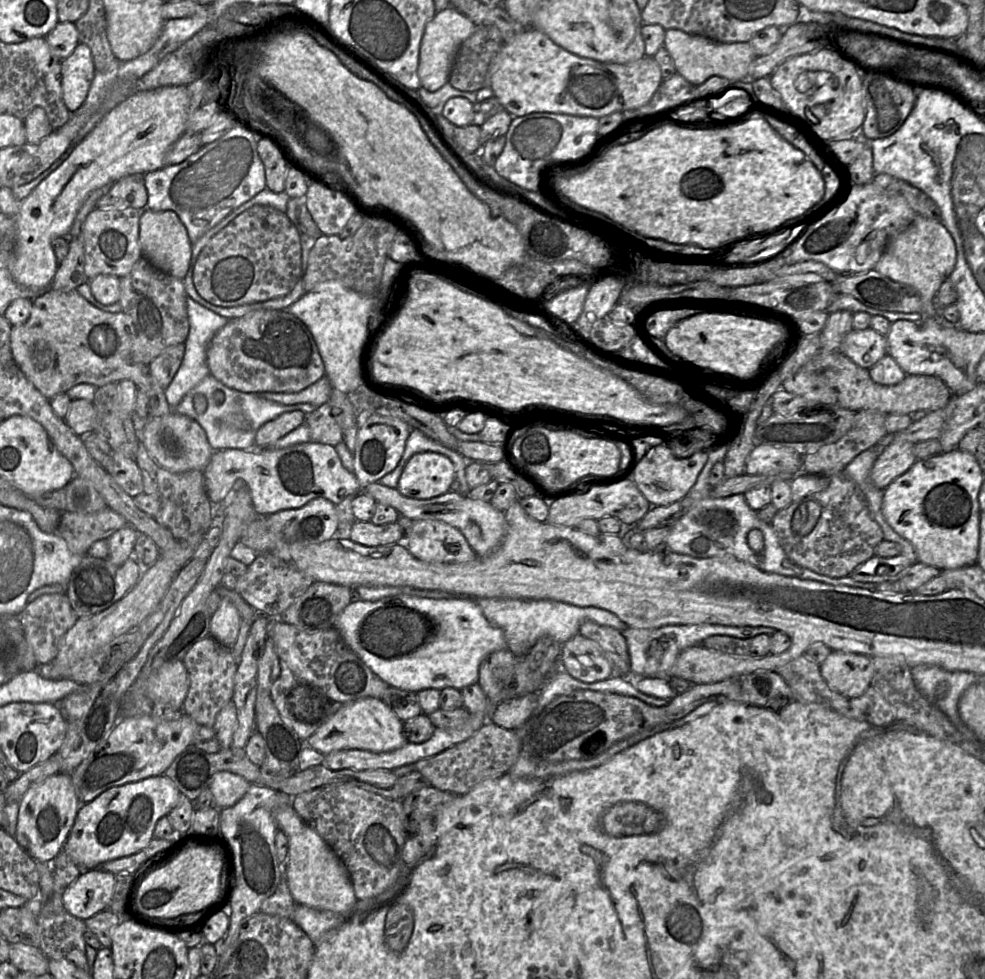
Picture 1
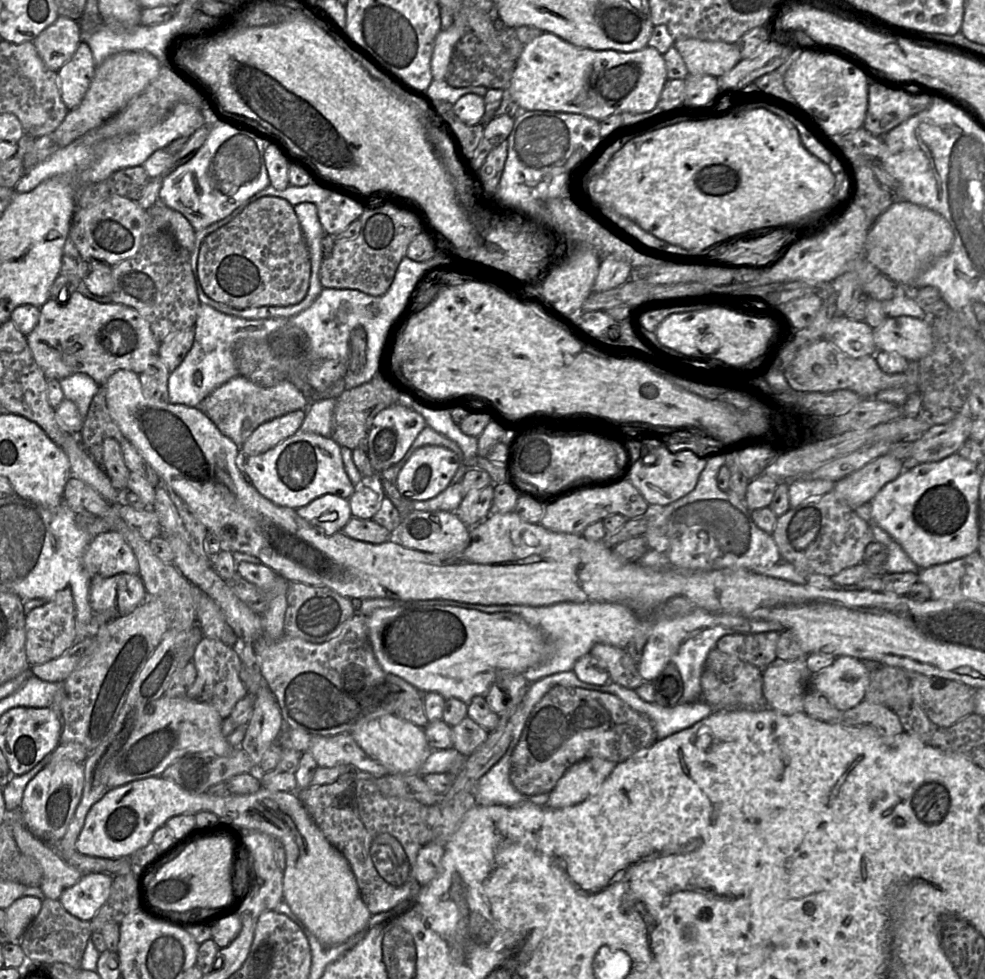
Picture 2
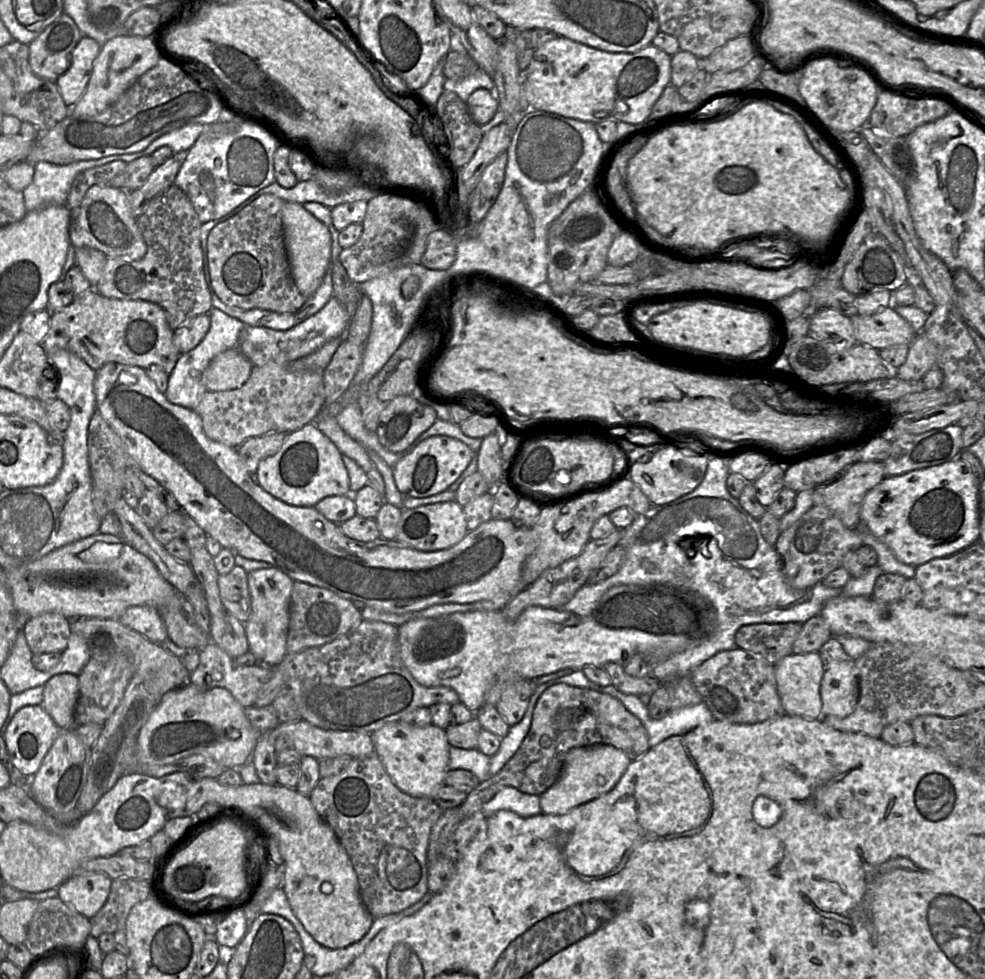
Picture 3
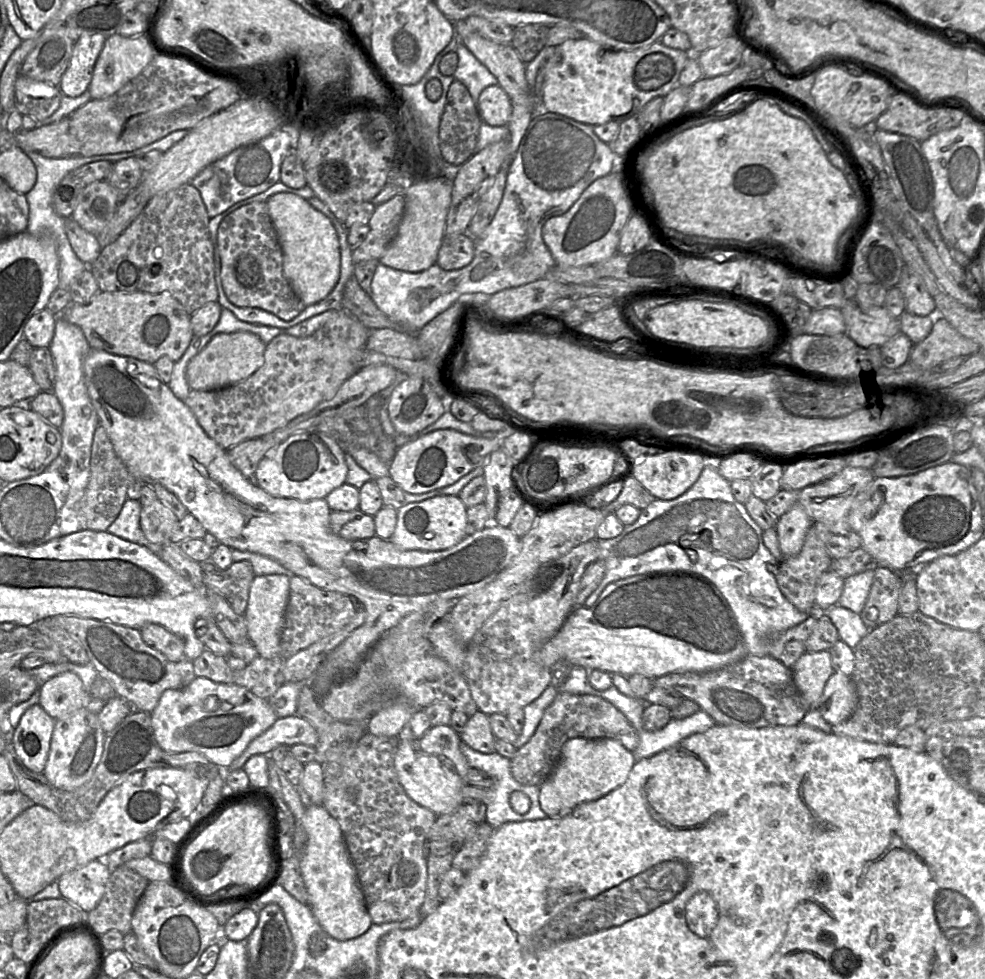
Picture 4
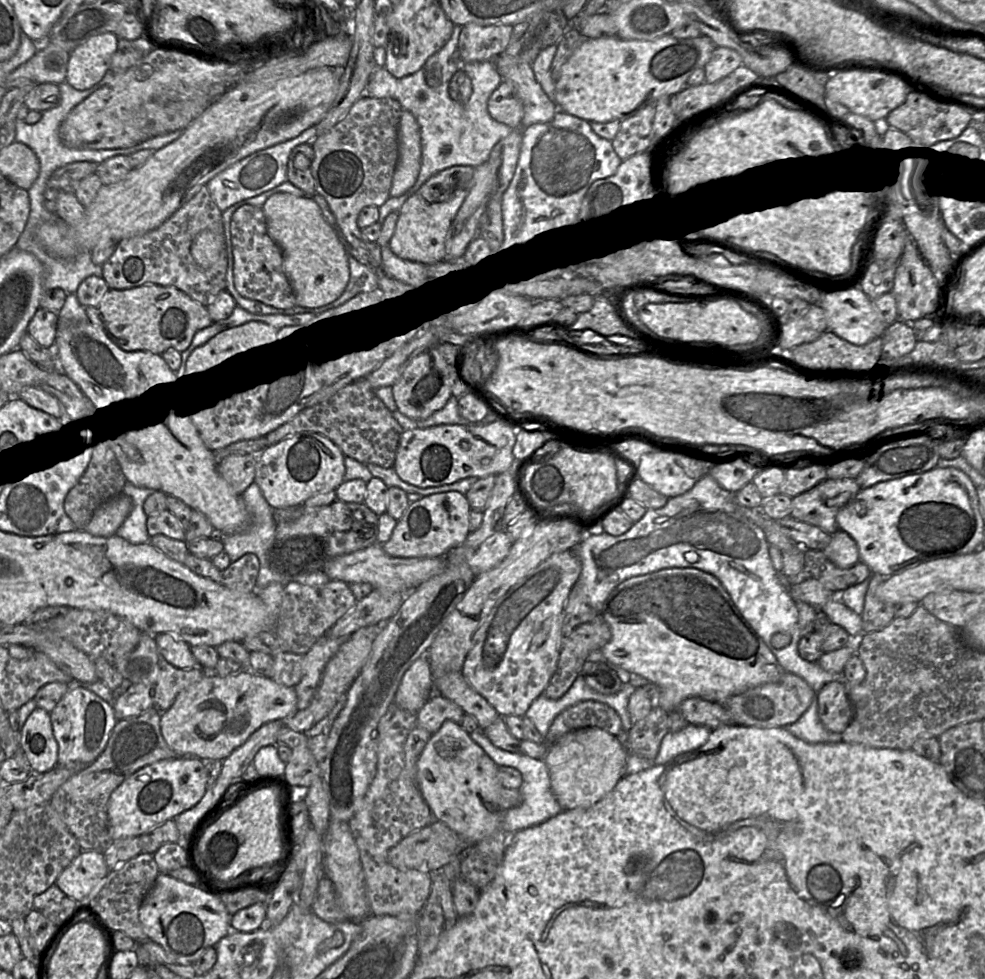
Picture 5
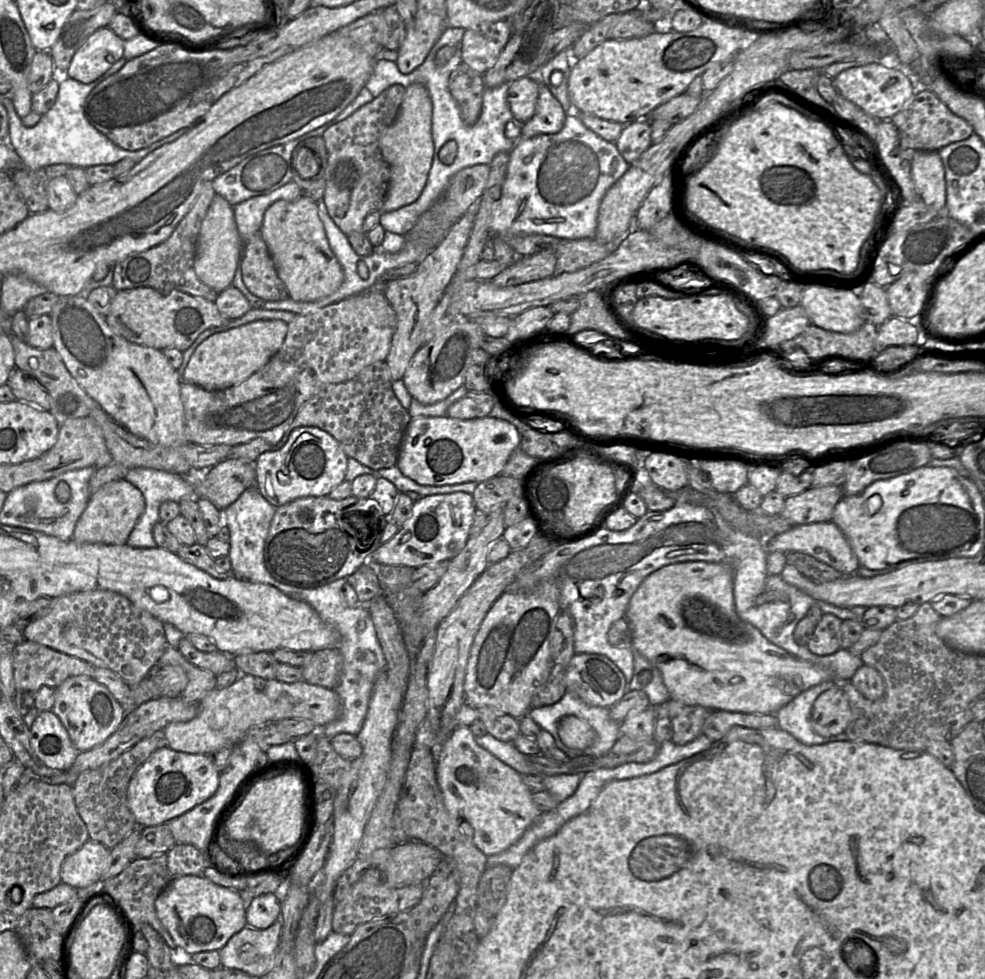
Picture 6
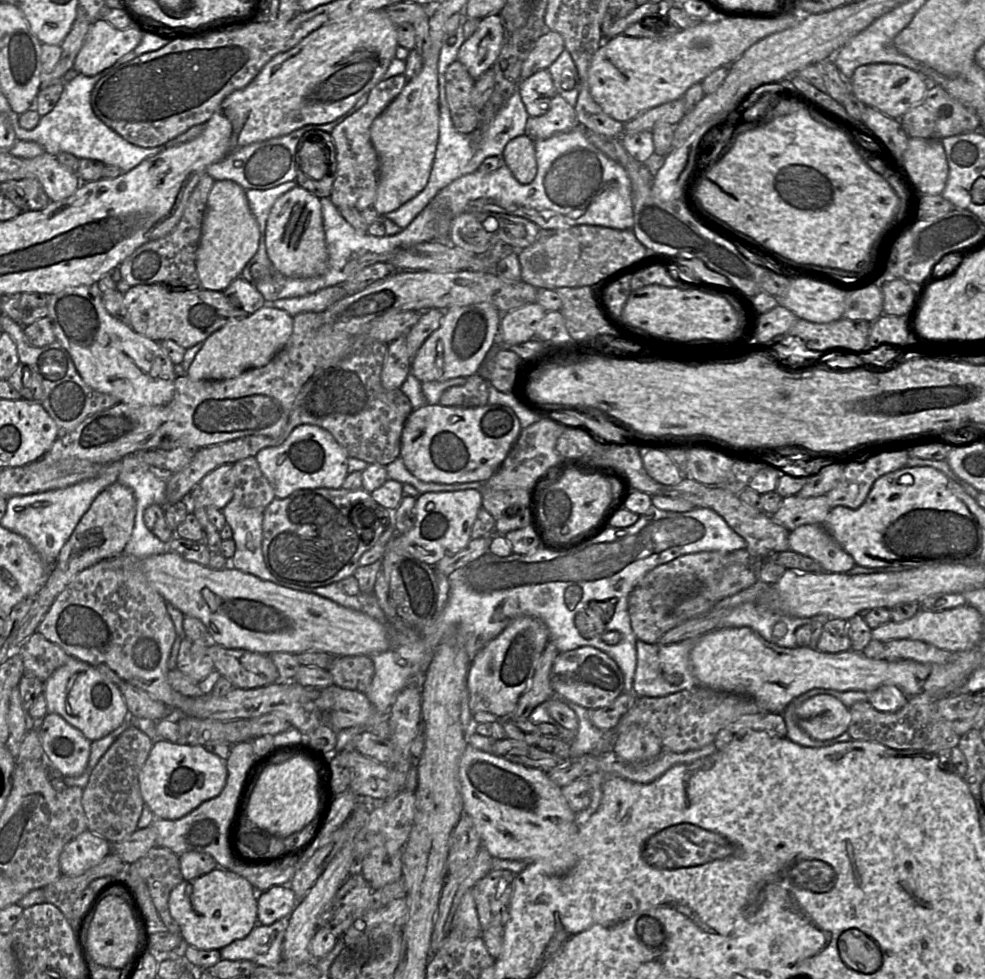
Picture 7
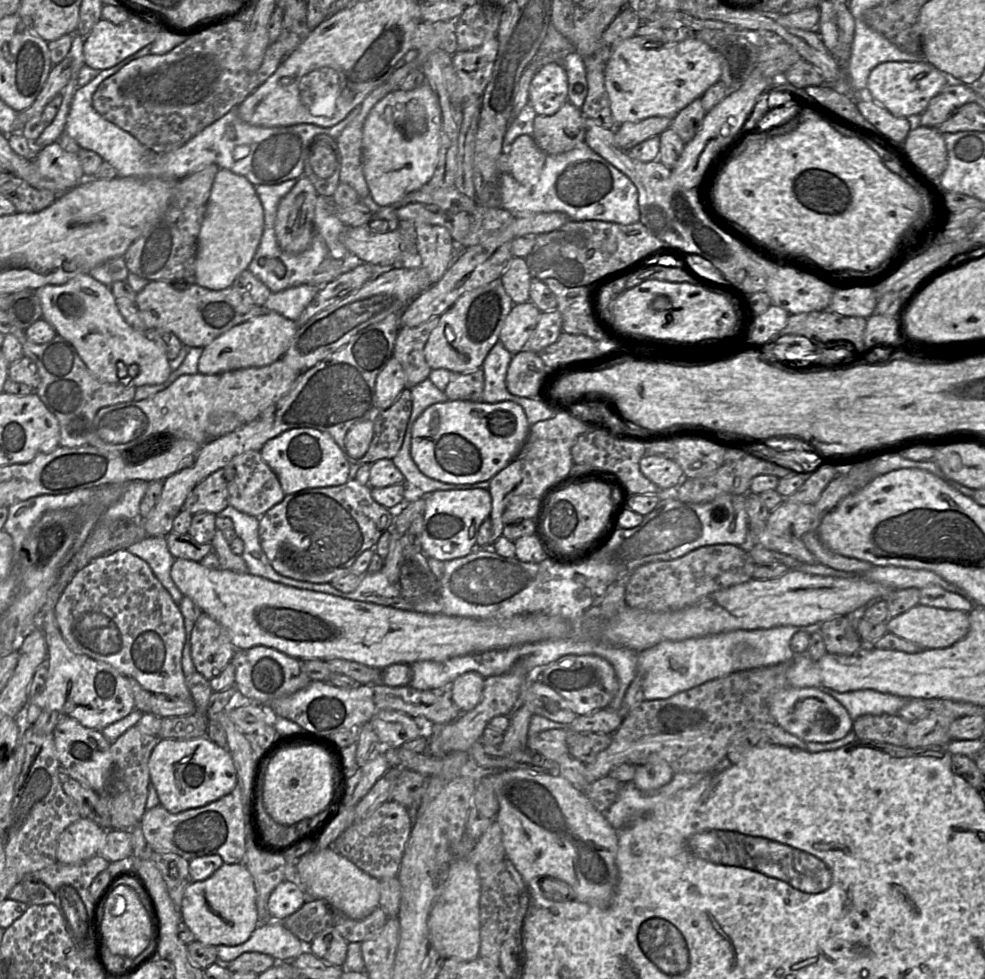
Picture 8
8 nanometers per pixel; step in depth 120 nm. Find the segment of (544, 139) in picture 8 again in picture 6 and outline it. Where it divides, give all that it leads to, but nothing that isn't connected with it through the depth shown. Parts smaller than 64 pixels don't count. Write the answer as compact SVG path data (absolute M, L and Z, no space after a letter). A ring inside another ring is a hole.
M539 83L534 115L521 127L523 138L559 132L565 122L566 112L560 102L544 84Z

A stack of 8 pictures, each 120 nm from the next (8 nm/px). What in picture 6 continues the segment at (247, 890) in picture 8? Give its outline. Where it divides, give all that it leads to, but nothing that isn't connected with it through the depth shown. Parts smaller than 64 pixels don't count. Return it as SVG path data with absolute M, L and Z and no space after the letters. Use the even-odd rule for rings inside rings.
M203 875L173 877L155 901L156 914L168 931L176 953L192 955L198 952L218 951L246 925L246 901L231 888L215 884Z

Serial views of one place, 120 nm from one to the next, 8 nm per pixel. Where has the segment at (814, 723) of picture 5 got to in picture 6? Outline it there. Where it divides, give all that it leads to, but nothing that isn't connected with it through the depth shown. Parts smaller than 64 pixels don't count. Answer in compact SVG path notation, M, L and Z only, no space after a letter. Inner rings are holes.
M827 681L827 682L823 682L821 684L812 686L809 689L800 693L792 701L790 701L787 705L783 706L777 713L775 713L778 719L777 727L790 733L797 740L799 740L800 742L806 745L820 745L820 744L826 744L829 742L848 741L849 738L845 732L838 734L836 736L824 737L817 734L811 726L811 711L815 700L825 690L835 687L836 685L840 685L840 684L836 684L833 681Z

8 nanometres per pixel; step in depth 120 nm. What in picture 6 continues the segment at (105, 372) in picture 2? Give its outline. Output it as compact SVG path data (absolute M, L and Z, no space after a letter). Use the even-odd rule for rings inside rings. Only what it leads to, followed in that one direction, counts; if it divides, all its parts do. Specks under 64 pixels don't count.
M139 287L118 291L110 304L105 321L113 332L131 343L160 351L175 348L183 353L203 331L221 327L230 320L219 313L214 302L204 298L191 296L175 289L162 292L151 287Z

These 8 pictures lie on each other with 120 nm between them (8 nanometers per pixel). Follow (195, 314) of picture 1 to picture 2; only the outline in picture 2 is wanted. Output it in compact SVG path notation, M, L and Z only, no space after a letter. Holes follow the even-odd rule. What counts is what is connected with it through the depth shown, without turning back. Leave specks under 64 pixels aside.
M201 303L194 324L193 345L181 364L169 374L168 402L199 407L200 403L217 387L239 376L235 360L235 349L239 343L245 340L263 339L273 333L277 326L286 323L288 319L280 317L257 320L238 318L223 314Z

